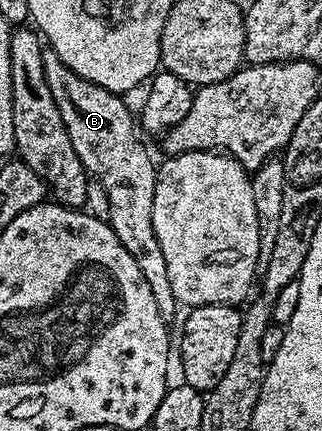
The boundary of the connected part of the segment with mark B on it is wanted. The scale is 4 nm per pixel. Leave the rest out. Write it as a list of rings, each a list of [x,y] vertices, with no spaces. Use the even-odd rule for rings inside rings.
[[[44,50],[44,75],[48,77],[48,89],[52,89],[52,99],[56,101],[56,109],[60,109],[60,117],[64,117],[64,125],[68,129],[68,137],[72,137],[72,149],[76,149],[76,157],[84,165],[87,176],[99,179],[104,185],[104,193],[108,193],[110,206],[109,225],[120,237],[124,249],[132,253],[132,261],[144,273],[144,281],[148,281],[148,289],[152,289],[152,297],[156,297],[156,305],[163,317],[170,317],[180,307],[172,293],[172,281],[168,281],[168,264],[164,261],[164,249],[160,249],[160,241],[156,241],[156,229],[152,225],[152,197],[156,197],[156,181],[158,173],[156,162],[146,152],[144,144],[138,140],[139,128],[136,126],[136,115],[126,108],[126,103],[117,91],[109,91],[92,81],[86,81],[68,67],[55,51]]]

